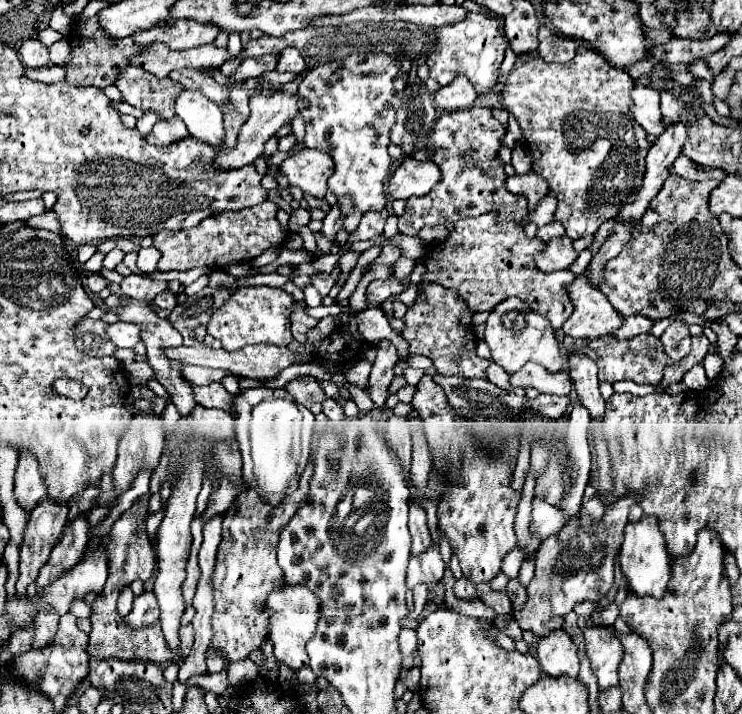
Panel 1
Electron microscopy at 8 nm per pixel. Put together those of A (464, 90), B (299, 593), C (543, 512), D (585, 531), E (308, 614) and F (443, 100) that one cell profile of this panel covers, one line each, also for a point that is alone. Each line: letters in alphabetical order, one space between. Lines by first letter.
A F
B E
C
D

